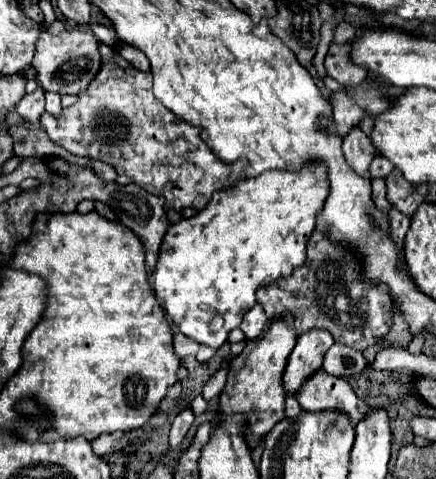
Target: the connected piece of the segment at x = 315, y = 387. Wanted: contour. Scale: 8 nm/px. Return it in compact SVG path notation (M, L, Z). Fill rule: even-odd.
M317 370L315 374L311 374L301 384L295 398L299 400L301 408L309 410L309 412L337 408L337 410L343 410L345 414L349 414L349 418L353 422L363 418L363 414L359 412L359 406L357 406L359 398L353 392L353 388L349 386L349 382L327 374L325 370Z

